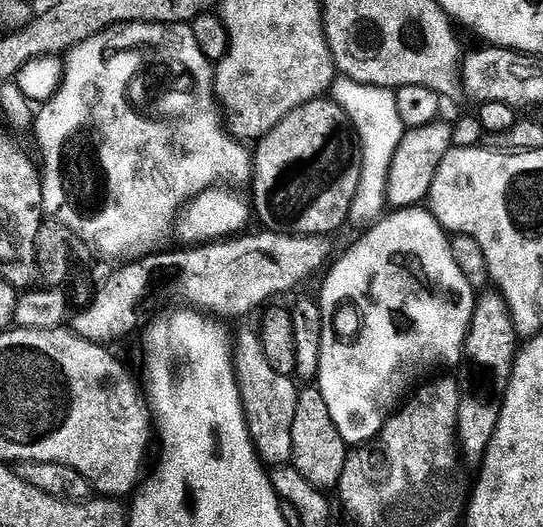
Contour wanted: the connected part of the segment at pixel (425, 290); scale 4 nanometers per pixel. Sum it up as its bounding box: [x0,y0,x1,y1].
[318,207,478,447]

